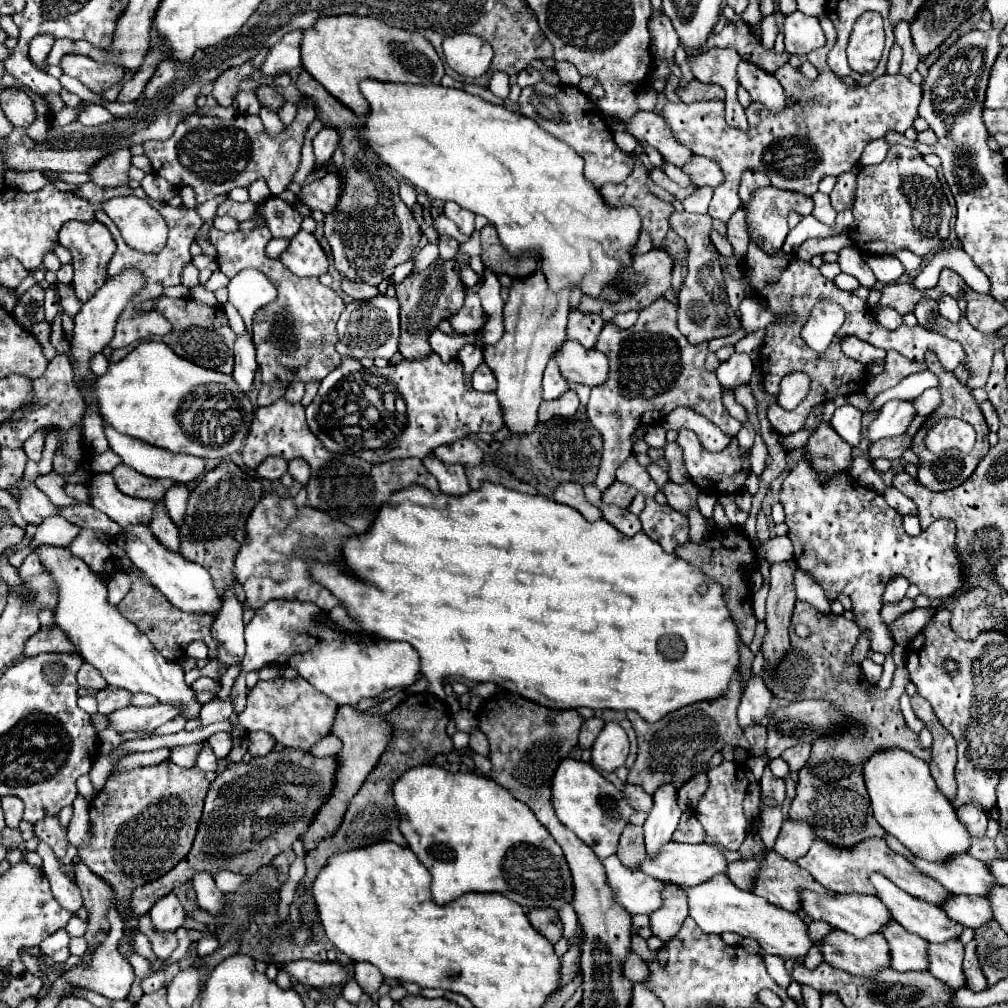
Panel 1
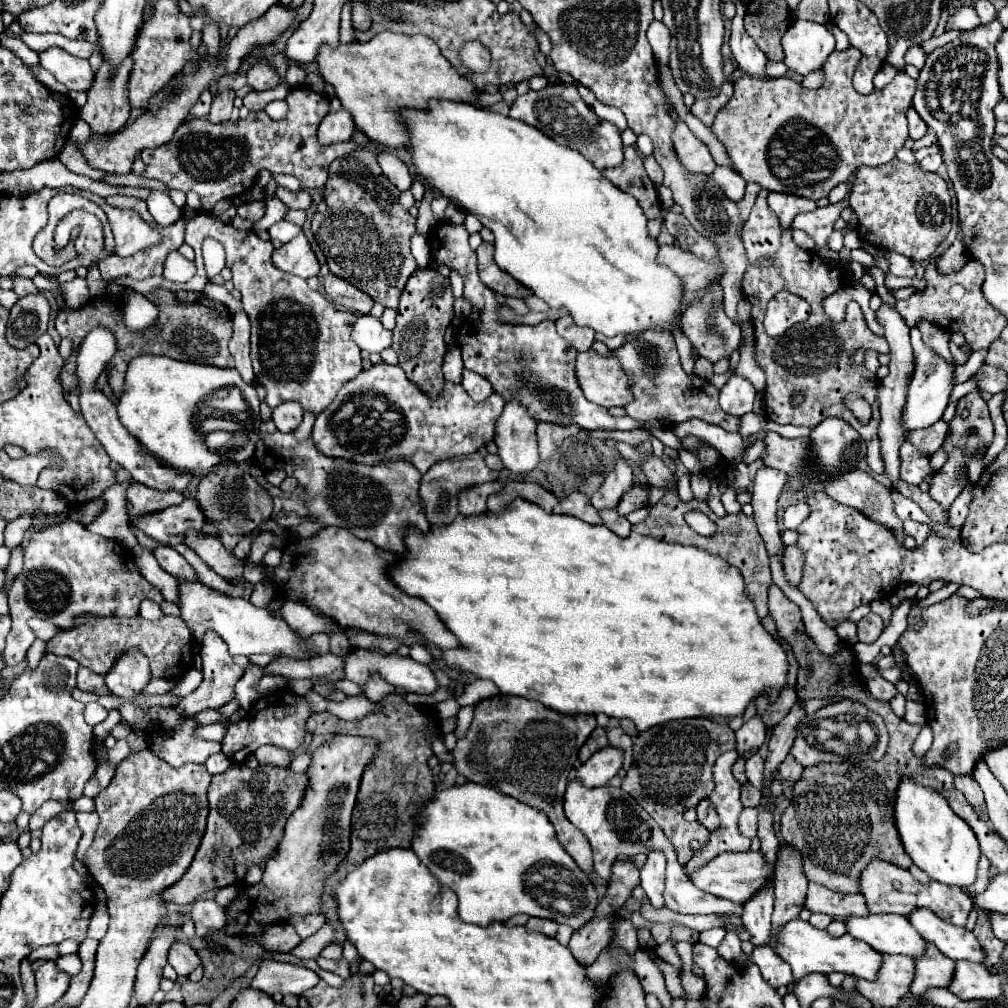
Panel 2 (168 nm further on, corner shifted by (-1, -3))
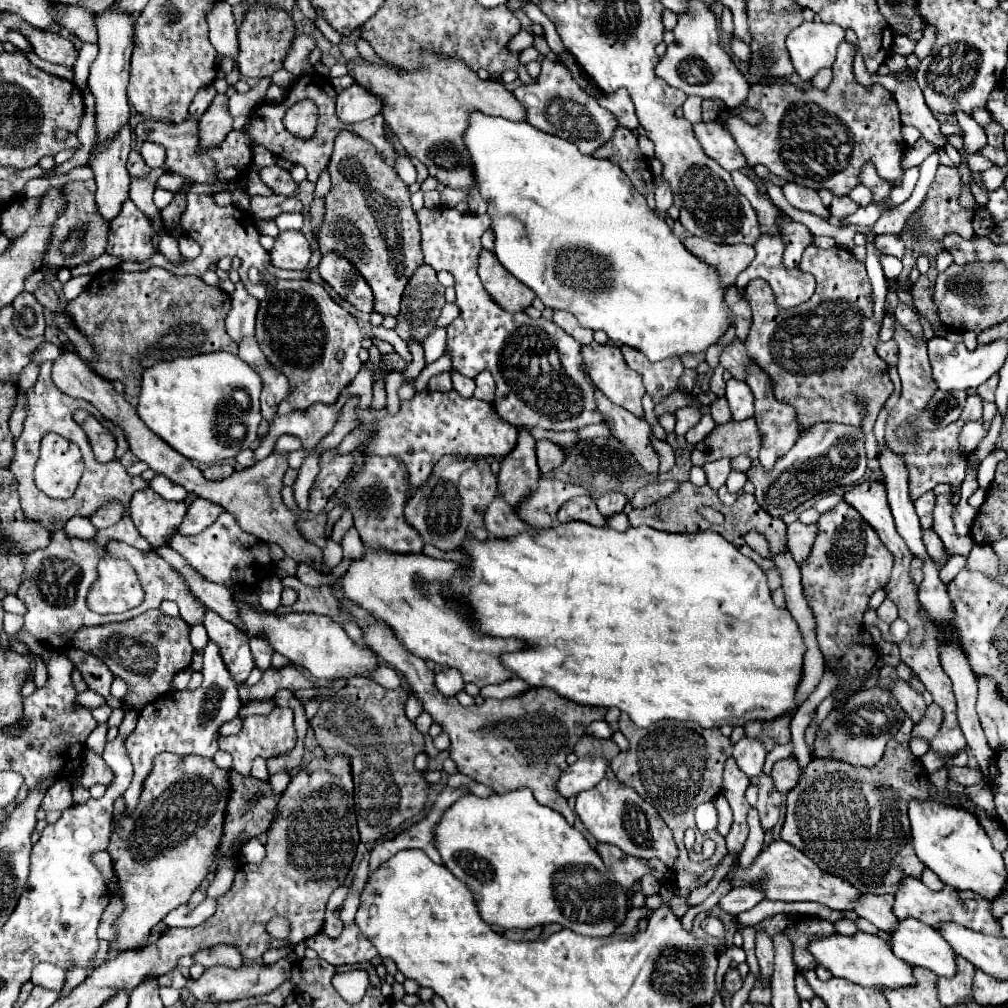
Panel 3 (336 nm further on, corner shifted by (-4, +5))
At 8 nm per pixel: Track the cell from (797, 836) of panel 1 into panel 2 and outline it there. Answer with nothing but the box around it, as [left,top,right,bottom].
[773,845,807,931]

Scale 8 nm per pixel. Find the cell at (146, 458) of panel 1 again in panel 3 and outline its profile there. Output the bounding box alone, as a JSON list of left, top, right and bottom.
[150,475,188,501]

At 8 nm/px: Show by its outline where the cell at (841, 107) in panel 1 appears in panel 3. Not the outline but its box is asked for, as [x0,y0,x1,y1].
[728,43,906,195]

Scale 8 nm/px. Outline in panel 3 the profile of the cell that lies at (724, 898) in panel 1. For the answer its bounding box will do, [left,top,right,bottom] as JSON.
[810,931,916,989]

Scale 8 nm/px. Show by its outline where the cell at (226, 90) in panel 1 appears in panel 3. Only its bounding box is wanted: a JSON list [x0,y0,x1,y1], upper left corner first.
[198,95,232,149]

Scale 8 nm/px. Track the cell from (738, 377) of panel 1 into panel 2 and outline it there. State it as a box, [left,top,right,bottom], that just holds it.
[719,375,757,417]

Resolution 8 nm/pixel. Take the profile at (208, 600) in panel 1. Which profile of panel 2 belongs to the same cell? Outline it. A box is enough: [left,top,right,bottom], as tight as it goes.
[179,579,307,657]

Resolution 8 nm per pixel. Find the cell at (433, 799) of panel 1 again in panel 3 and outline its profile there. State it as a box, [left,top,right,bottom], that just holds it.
[434,789,630,937]

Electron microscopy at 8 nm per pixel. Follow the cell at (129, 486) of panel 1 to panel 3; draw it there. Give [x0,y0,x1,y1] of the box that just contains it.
[132,489,186,547]

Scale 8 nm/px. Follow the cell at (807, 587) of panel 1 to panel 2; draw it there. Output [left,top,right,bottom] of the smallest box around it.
[836,620,858,645]

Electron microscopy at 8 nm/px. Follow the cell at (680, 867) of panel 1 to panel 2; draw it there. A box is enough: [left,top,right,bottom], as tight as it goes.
[687,851,771,905]

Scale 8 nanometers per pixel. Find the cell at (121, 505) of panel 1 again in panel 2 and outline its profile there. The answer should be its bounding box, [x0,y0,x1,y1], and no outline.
[129,499,205,545]

